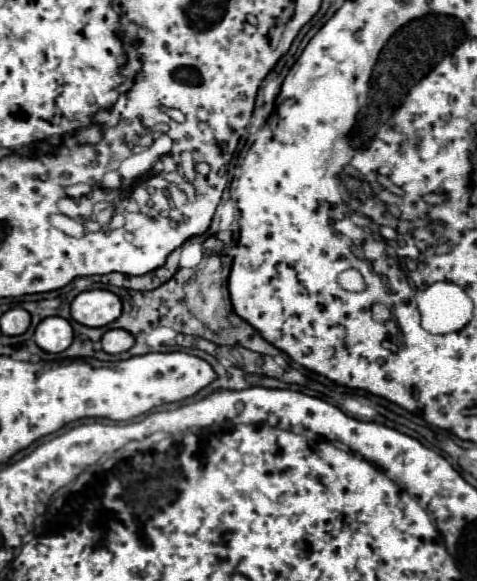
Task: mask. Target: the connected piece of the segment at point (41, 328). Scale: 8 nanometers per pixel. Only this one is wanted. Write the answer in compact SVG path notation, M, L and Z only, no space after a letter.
M50 316L44 318L38 326L36 326L36 344L44 350L44 352L64 352L74 338L72 326L68 320L60 318L60 316Z

